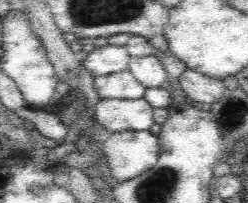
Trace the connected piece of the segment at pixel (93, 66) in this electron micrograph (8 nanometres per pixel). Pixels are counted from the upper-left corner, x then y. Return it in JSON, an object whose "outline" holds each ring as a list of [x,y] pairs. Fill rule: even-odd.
{"outline":[[[126,45],[103,46],[95,48],[83,58],[81,64],[94,77],[115,74],[128,68],[130,54],[125,50]]]}

